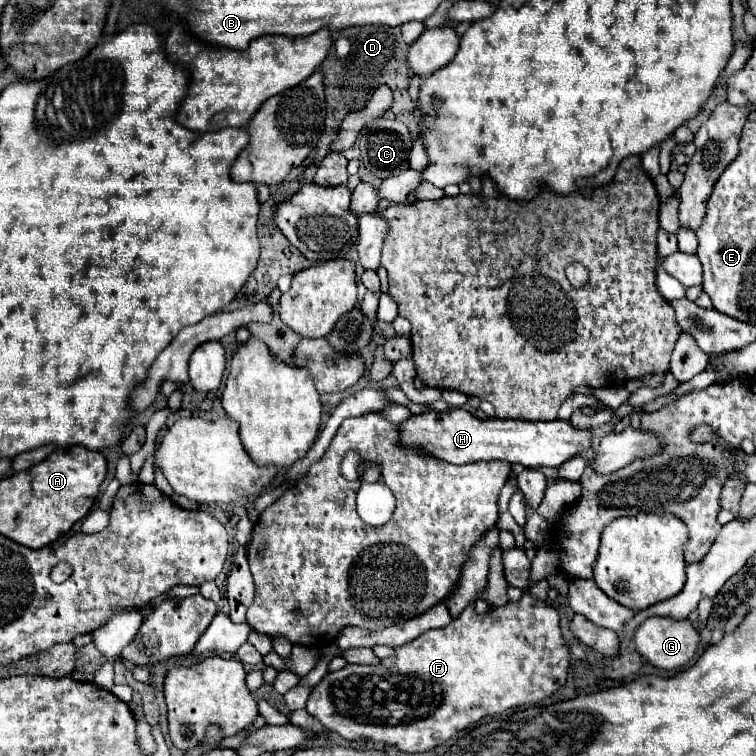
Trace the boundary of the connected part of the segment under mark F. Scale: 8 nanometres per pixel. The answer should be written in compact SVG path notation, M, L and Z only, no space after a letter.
M528 593L520 601L490 609L484 615L476 615L474 605L468 605L446 627L422 633L408 645L394 647L396 655L382 659L378 665L346 665L328 673L312 689L306 709L328 731L336 731L348 741L396 745L408 753L430 751L484 717L500 715L520 705L536 705L566 681L570 651L562 639L558 619L556 609L534 601Z

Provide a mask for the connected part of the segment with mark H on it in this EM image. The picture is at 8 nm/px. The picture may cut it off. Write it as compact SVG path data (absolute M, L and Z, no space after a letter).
M450 409L450 411L430 411L422 415L412 415L406 423L400 425L400 441L406 447L422 447L424 451L436 455L438 459L444 459L454 465L466 465L466 463L478 463L478 461L508 461L508 463L520 463L524 467L558 467L570 457L582 453L590 445L590 431L578 431L572 429L566 421L522 421L522 419L478 419L466 409Z

